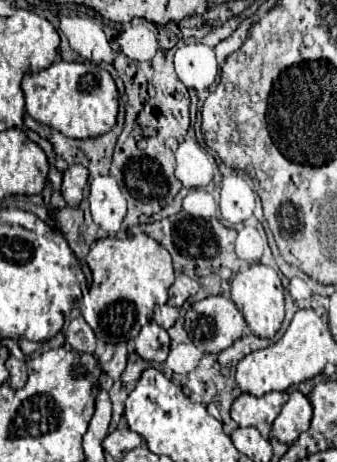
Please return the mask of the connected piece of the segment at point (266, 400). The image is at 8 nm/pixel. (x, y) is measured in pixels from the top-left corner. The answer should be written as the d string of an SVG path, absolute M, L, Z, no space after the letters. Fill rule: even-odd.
M268 392L260 398L252 394L242 394L232 404L232 420L238 422L238 426L254 426L260 430L260 434L268 440L274 418L282 410L284 396L280 392Z

